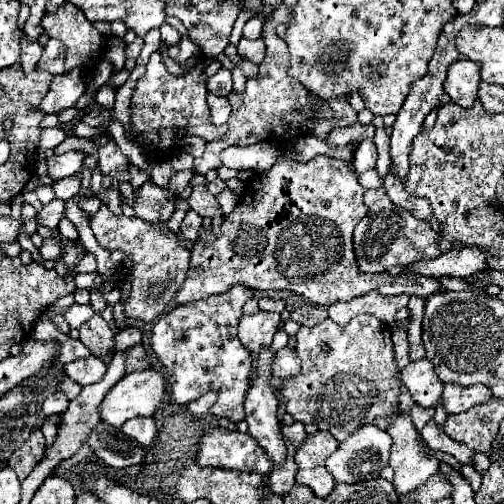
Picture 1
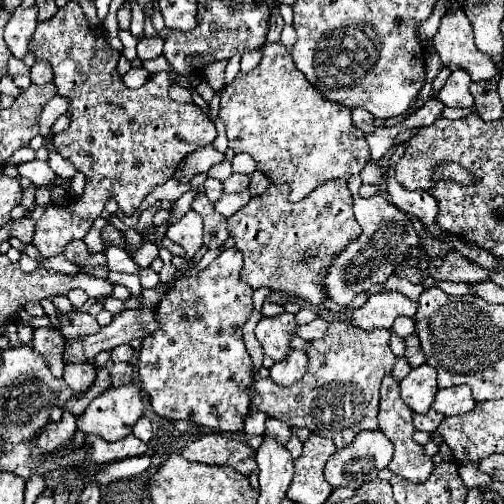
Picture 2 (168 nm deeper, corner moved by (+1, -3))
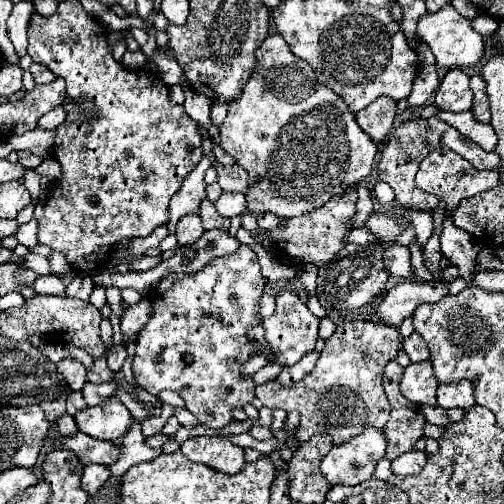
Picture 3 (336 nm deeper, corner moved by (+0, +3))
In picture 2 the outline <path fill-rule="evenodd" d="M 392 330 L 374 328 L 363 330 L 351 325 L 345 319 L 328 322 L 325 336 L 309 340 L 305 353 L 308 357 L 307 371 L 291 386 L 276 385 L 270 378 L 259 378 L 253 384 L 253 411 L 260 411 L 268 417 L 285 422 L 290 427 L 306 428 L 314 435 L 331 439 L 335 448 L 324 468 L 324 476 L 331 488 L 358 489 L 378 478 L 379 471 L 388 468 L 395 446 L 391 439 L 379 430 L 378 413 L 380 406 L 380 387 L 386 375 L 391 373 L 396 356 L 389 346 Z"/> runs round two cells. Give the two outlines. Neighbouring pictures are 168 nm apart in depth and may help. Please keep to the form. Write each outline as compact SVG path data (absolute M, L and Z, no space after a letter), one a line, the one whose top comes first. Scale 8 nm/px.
M345 319L328 322L325 336L307 343L307 349L304 350L308 357L307 371L301 379L286 387L276 385L270 378L257 377L254 380L253 411L263 412L290 427L307 427L312 434L331 439L337 450L347 447L362 431L379 430L380 387L396 362L396 356L389 346L391 333L392 330L385 328L363 330Z
M365 430L358 433L344 449L334 451L324 468L324 476L331 488L358 489L378 478L379 471L388 468L395 446L381 430Z

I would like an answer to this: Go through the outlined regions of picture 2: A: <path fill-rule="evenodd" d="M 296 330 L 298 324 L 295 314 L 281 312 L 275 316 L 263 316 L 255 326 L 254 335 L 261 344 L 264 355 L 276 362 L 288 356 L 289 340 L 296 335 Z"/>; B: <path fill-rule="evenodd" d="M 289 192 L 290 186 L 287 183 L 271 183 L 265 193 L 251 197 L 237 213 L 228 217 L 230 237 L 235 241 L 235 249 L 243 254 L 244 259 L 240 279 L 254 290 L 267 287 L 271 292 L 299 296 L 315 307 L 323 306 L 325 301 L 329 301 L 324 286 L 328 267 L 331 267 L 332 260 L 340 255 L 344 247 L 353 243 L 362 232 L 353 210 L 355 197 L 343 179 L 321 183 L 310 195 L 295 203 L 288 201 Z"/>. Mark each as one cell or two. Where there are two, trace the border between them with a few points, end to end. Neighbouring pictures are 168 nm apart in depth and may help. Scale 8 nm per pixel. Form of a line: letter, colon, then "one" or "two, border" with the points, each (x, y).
A: one
B: one

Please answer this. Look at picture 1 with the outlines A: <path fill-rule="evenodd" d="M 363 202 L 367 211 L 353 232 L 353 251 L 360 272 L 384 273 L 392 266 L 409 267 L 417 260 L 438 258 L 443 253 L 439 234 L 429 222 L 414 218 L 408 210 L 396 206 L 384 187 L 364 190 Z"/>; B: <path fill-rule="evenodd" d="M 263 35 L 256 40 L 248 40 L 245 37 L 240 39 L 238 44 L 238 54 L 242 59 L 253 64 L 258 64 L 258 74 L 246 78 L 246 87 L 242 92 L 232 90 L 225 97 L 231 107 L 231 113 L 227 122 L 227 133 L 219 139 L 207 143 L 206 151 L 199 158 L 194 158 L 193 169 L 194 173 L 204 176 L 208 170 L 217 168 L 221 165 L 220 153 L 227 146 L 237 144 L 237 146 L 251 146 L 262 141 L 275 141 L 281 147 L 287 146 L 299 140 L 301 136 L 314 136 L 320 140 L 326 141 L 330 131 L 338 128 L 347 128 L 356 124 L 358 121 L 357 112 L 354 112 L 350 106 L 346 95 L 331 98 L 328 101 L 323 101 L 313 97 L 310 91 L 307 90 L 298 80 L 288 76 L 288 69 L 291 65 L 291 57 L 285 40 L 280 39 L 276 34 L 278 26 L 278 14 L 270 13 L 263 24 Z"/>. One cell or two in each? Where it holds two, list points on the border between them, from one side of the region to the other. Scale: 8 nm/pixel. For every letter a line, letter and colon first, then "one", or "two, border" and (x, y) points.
A: one
B: two, border (261, 36), (264, 45), (264, 55), (260, 64)

